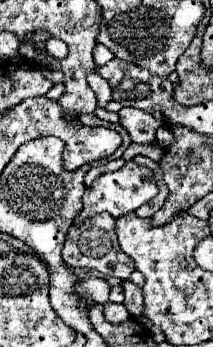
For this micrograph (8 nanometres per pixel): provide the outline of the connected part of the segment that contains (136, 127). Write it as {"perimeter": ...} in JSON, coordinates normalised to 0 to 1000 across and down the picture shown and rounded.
{"perimeter":[[[577,308],[559,320],[559,354],[606,378],[624,412],[662,418],[728,418],[728,378],[756,366],[756,354],[700,331],[690,320],[624,314],[624,308]]]}

